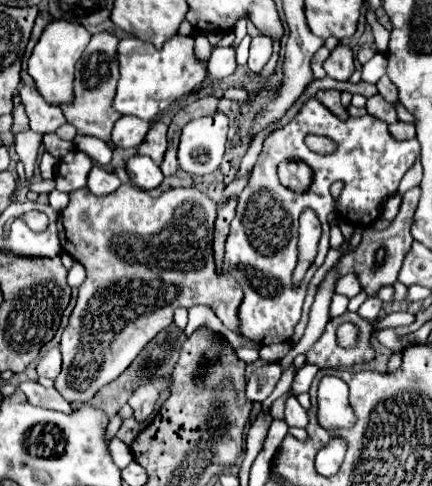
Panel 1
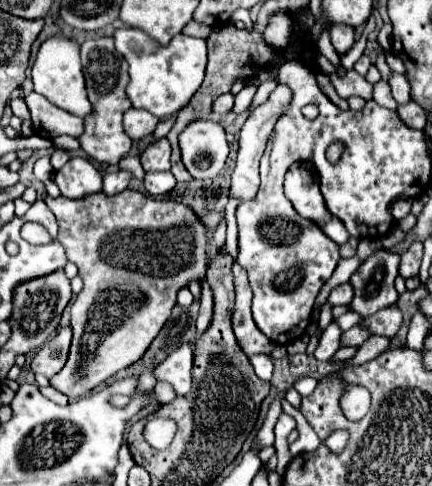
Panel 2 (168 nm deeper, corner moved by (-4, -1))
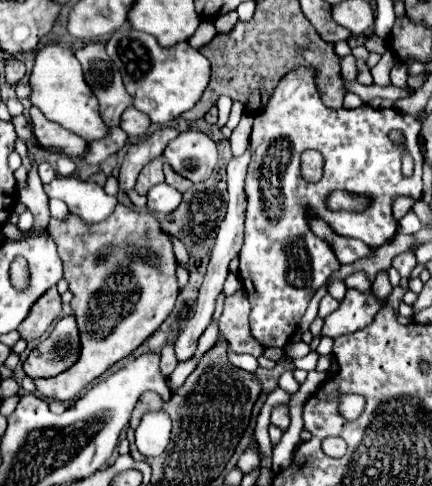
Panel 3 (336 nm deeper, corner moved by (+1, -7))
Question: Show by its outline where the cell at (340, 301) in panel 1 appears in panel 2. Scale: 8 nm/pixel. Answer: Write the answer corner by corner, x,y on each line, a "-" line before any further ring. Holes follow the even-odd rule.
331,320
331,324
323,330
323,336
321,336
319,346
313,352
313,356
317,360
329,360
339,350
339,338
341,338
341,328
335,320

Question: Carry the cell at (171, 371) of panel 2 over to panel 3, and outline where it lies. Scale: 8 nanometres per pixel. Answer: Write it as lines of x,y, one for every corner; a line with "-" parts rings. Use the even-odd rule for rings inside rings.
246,150
244,156
230,160
230,164
228,164
228,212
226,212
226,218
222,220
222,224
220,224
220,228
218,228
216,246
214,246
214,250
212,250
210,264
208,264
208,272
206,272
206,276
204,276
204,282
202,282
202,288
200,288
196,314
188,320
186,330
180,332
180,336
178,336
178,340
176,340
176,354
178,354
178,360
180,360
180,362
192,358
192,354
196,352
198,338
202,336
202,332
206,330
206,326
208,326
210,320
212,320
214,306
216,306
216,298
218,298
218,294
222,292
224,280
226,280
226,276
228,276
230,260
234,260
234,258
240,254
240,248
242,248
242,236
244,236
244,212
246,212
244,176
246,176
248,162
250,162
250,150

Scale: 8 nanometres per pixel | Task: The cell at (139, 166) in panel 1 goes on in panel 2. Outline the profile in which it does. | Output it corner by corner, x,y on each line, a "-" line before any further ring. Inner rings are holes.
151,170
151,172
145,172
143,184
151,196
163,196
163,194
169,194
177,182
171,172
153,172

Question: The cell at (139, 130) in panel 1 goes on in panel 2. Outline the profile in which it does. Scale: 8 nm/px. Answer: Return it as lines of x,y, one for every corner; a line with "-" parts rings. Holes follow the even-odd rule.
129,108
129,110
123,114
123,128
125,128
125,134
127,134
131,140
141,140
141,138
153,134
157,122
159,122
159,120
157,120
153,114
149,114
147,110

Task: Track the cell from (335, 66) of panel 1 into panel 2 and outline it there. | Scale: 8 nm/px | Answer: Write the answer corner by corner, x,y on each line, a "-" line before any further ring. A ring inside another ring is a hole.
333,26
333,28
329,28
329,34
331,34
331,44
339,56
347,54
353,48
355,40
353,40
351,26

